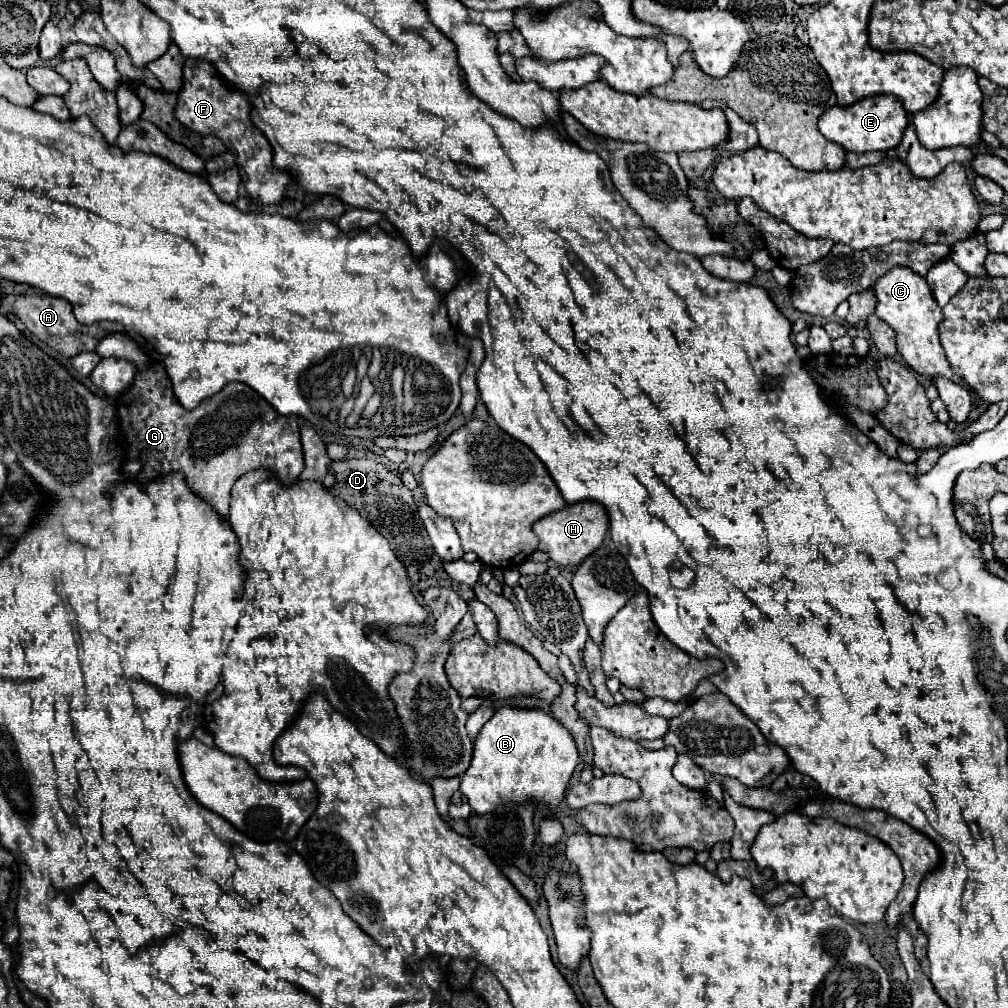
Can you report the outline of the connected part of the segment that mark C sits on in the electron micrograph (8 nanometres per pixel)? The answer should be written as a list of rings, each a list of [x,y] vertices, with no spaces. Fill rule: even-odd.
[[[896,265],[886,275],[882,275],[874,283],[872,289],[874,289],[876,299],[878,299],[878,305],[876,305],[874,313],[876,313],[878,319],[888,323],[896,331],[898,353],[904,357],[904,361],[914,371],[918,371],[918,373],[922,373],[926,377],[944,375],[944,377],[960,383],[962,387],[970,389],[964,381],[958,379],[958,375],[952,373],[952,369],[950,369],[950,365],[948,365],[948,361],[944,357],[944,349],[940,345],[940,335],[938,335],[938,323],[942,321],[942,309],[932,299],[932,291],[930,291],[926,279],[916,275],[908,267]]]

